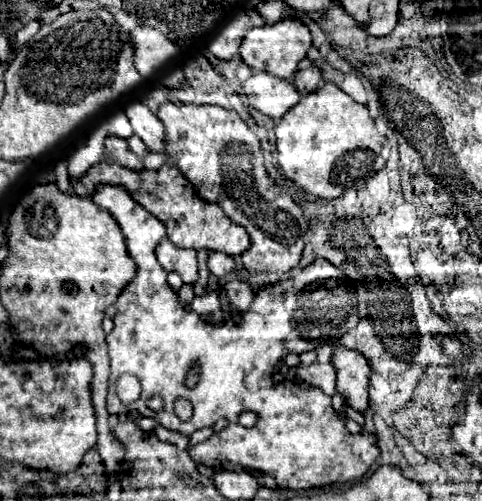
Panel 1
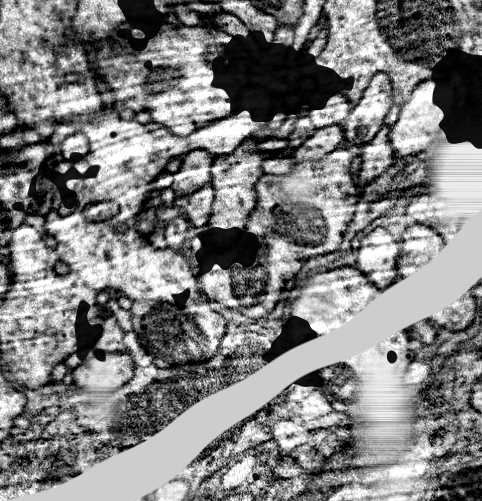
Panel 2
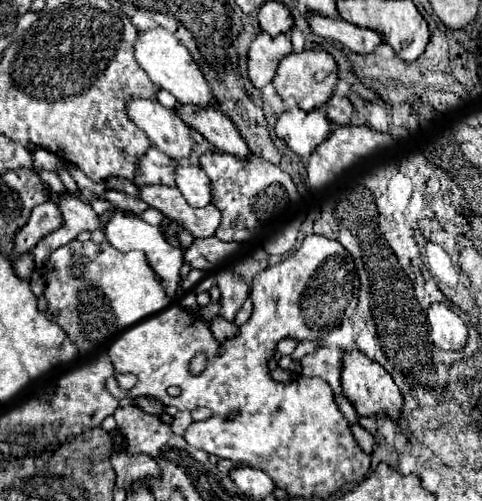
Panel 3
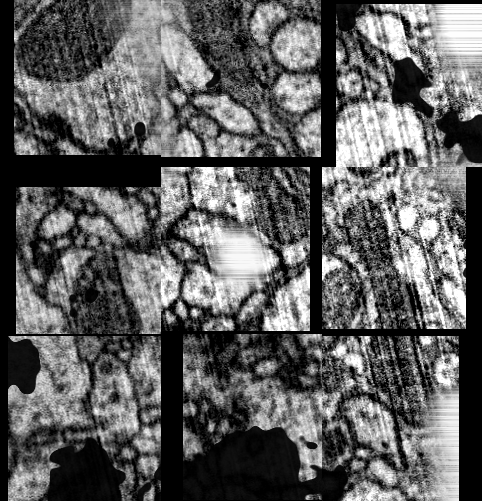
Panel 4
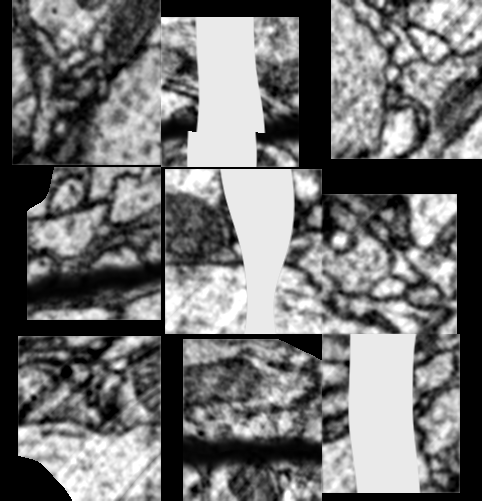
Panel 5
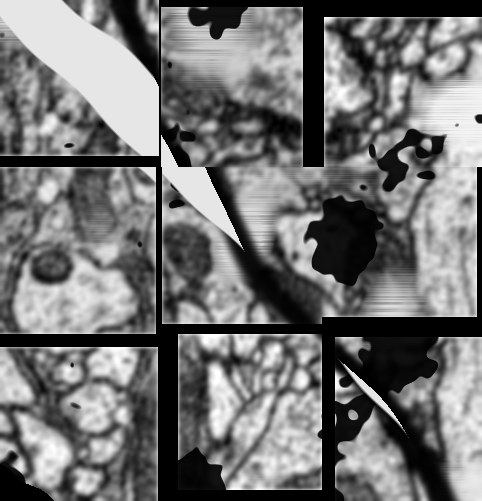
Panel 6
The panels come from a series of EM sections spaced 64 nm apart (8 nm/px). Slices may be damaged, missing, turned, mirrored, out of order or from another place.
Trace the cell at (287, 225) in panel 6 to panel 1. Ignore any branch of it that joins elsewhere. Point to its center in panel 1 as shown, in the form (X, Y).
(69, 258)

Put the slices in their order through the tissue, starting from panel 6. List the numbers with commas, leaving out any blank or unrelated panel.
6, 5, 4, 3, 2, 1

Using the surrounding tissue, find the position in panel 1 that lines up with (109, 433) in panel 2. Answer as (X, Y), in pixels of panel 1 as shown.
(426, 383)

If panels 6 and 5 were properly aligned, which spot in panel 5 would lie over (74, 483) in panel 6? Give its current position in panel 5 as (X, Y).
(36, 257)

